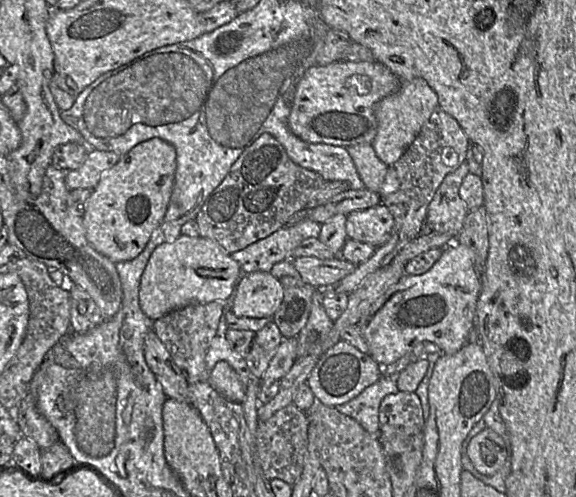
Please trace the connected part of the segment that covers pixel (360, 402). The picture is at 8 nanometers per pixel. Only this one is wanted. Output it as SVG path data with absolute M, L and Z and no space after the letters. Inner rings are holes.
M400 372L382 376L376 383L365 388L354 399L335 406L336 409L355 419L370 434L378 435L380 428L379 407L383 398L399 391L397 380Z

